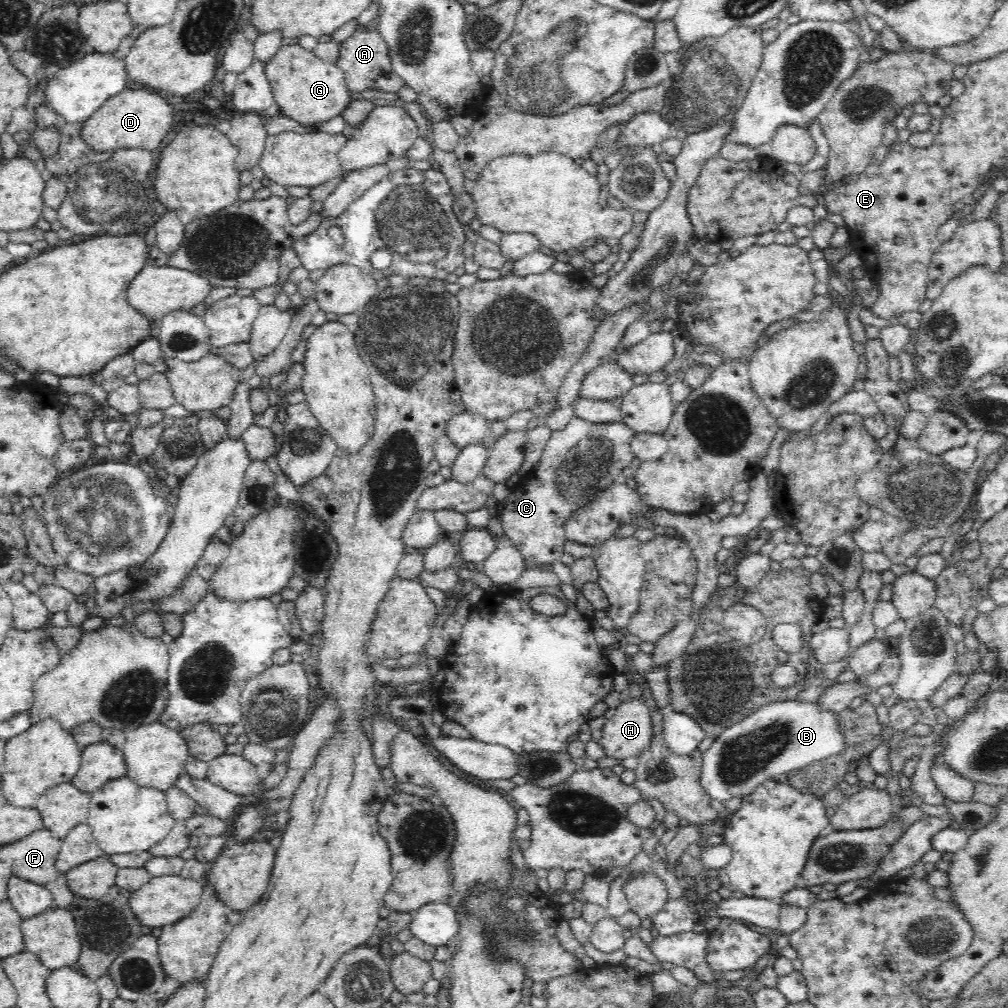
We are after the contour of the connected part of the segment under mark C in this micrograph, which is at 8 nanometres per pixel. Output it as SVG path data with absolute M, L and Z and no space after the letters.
M575 414L565 428L554 430L530 478L523 478L519 485L514 486L513 492L508 492L508 496L500 502L497 510L500 526L512 543L522 551L528 569L552 565L562 558L564 546L568 541L566 522L583 507L588 507L597 495L608 491L610 486L623 479L624 470L631 466L635 458L634 451L631 450L634 436L635 433L622 422L598 424L588 422Z

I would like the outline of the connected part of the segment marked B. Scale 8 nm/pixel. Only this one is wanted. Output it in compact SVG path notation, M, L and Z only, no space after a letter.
M774 701L751 716L725 728L702 758L700 780L711 799L720 801L743 797L768 778L798 770L808 764L842 754L847 748L846 733L839 714L822 703Z

